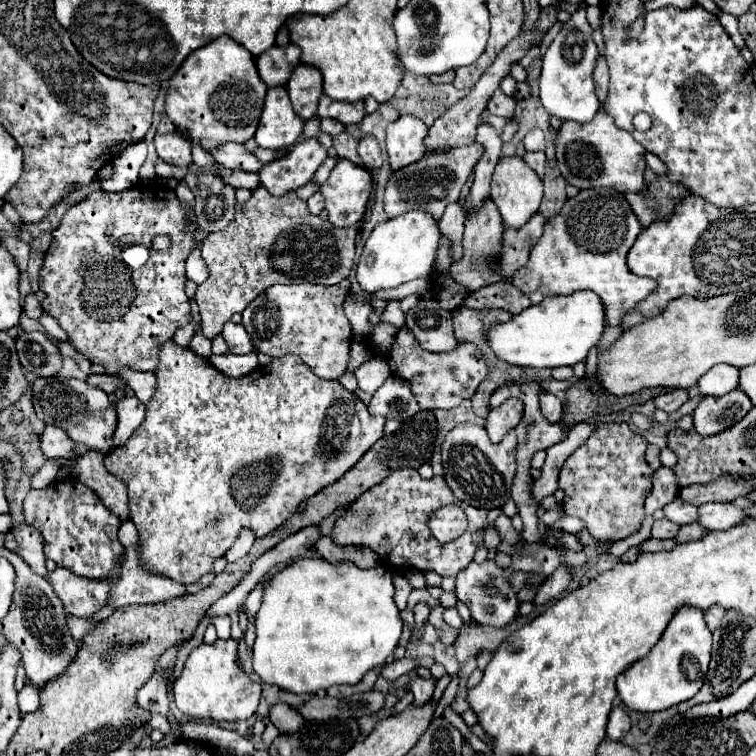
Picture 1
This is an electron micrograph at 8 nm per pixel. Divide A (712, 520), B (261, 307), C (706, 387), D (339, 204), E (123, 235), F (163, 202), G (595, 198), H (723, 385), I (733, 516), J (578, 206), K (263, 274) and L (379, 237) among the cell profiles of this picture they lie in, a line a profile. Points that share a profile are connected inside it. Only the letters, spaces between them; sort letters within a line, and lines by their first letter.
A I
B
C H
D
E F
G J
K
L

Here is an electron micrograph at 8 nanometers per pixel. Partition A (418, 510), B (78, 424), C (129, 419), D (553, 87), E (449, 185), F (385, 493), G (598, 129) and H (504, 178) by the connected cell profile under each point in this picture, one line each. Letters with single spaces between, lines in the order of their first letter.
A F
B
C
D
E
G
H

